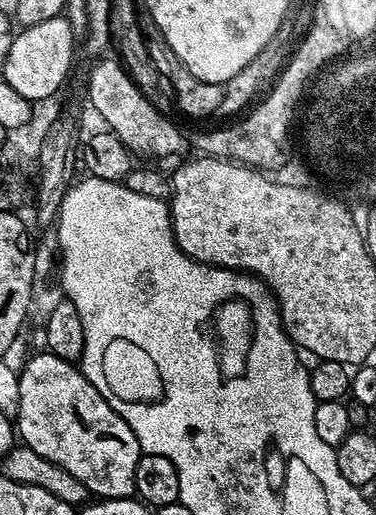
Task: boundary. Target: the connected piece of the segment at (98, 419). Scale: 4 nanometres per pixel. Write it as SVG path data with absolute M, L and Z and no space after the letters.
M41 352L34 356L32 354L27 359L19 375L18 434L23 445L38 452L38 456L46 456L46 460L66 468L70 476L78 476L78 480L86 484L89 495L97 499L133 497L136 492L134 468L138 468L138 460L142 453L140 445L130 424L126 424L126 420L122 420L122 416L114 412L114 408L98 392L98 388L94 388L94 384L86 380L83 370L56 354Z

